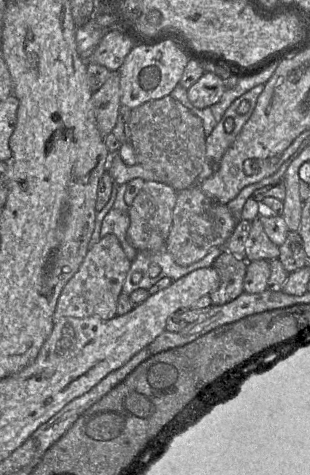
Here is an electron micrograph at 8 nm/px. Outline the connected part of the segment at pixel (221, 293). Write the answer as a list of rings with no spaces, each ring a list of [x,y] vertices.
[[[224,250],[214,261],[213,267],[220,276],[220,286],[210,294],[212,305],[223,305],[244,292],[247,261]]]

